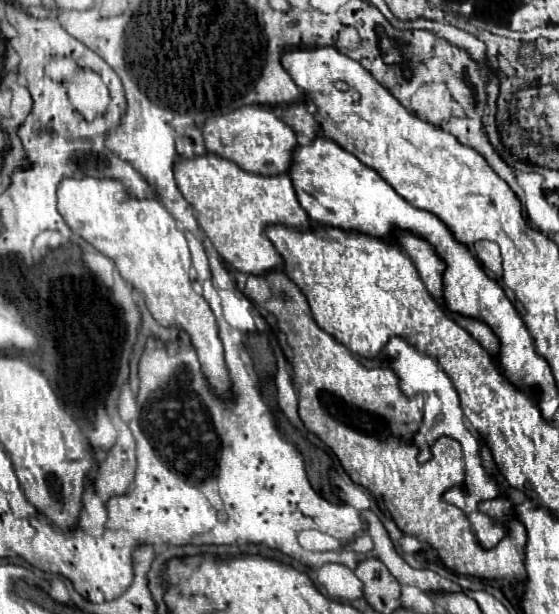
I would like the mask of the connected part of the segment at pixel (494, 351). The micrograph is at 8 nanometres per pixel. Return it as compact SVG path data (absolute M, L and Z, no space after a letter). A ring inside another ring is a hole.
M448 312L448 316L452 316L462 328L466 328L466 330L482 344L482 348L488 350L488 354L490 354L492 358L498 356L498 348L500 348L498 338L494 336L494 332L492 332L484 322L478 322L478 320L472 320L472 318L462 318L462 316L450 314L450 312Z

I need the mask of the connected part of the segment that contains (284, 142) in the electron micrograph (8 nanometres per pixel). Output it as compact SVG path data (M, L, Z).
M256 104L242 106L230 114L208 118L202 128L202 136L208 152L232 160L242 170L260 176L276 176L288 172L292 166L294 148L298 146L294 130L276 114Z

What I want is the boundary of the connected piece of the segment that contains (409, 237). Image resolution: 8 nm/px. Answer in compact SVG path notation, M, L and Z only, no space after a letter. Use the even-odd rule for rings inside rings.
M398 232L396 242L398 246L402 246L402 250L410 256L414 266L418 268L430 294L434 294L434 298L442 304L442 274L446 268L442 258L438 258L436 250L426 240L410 232Z

